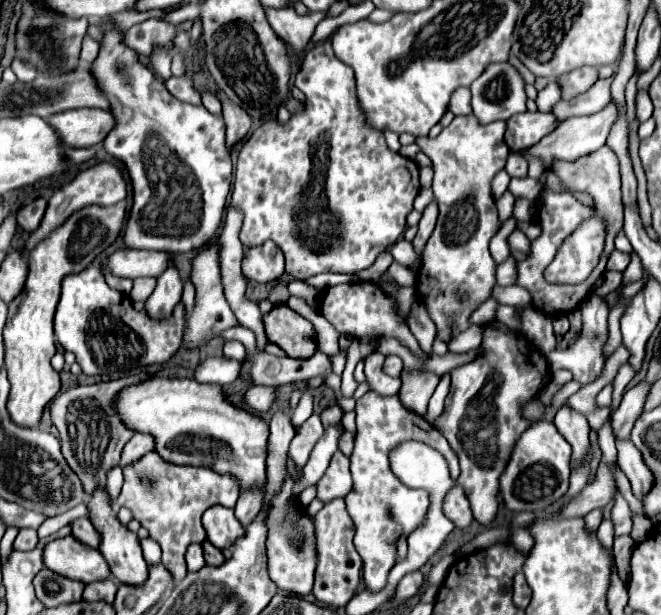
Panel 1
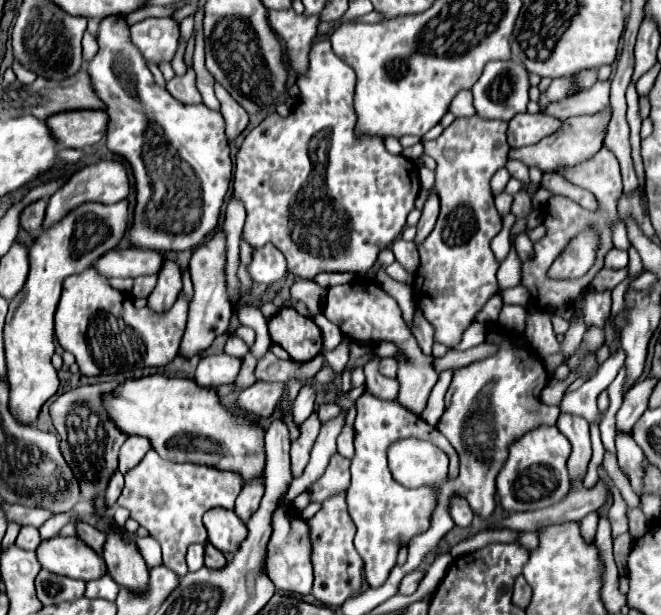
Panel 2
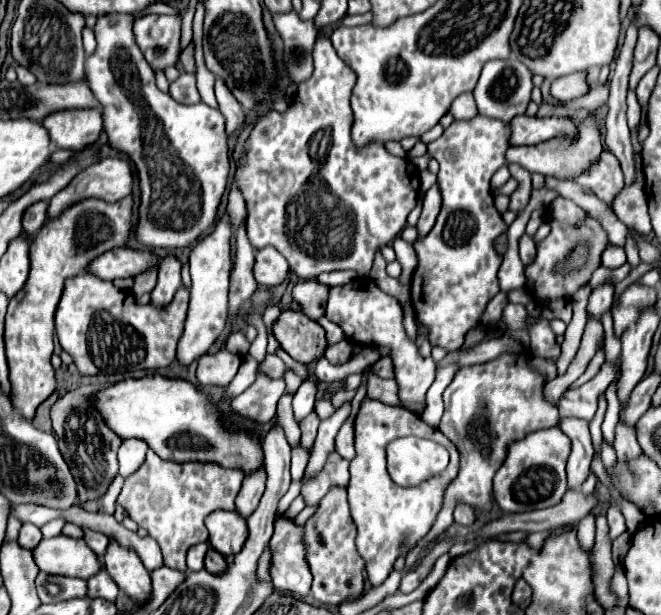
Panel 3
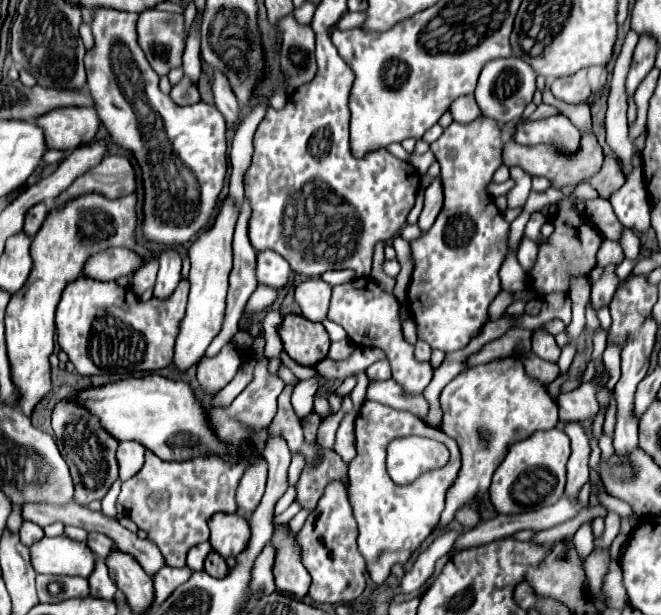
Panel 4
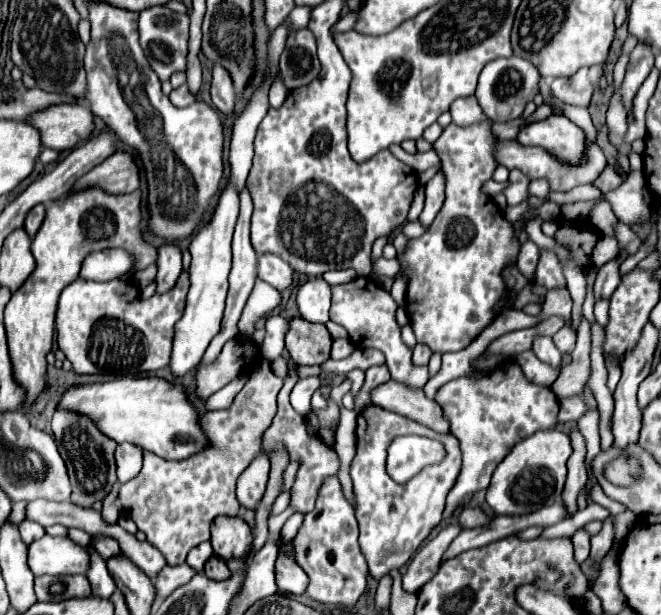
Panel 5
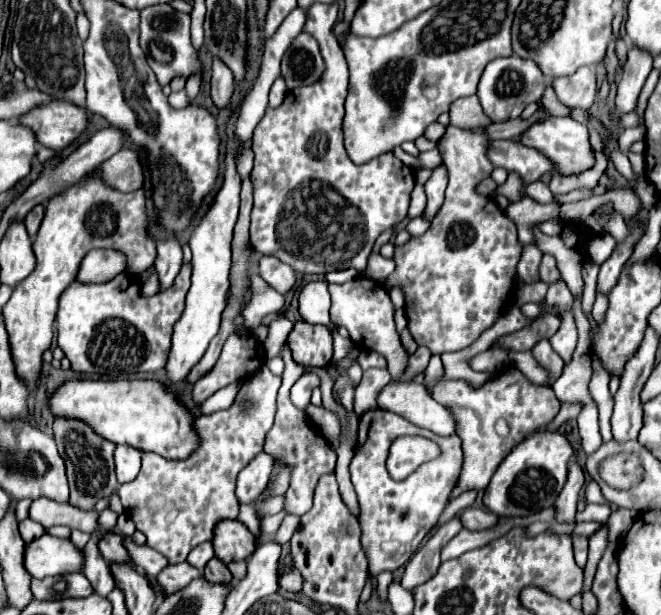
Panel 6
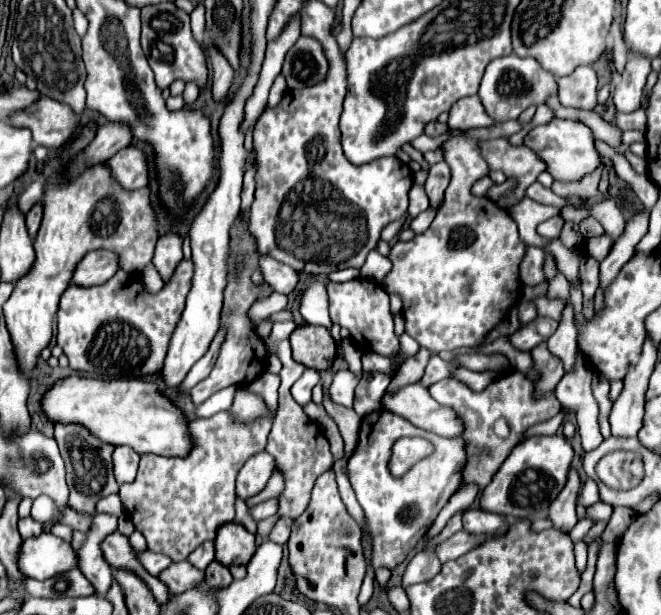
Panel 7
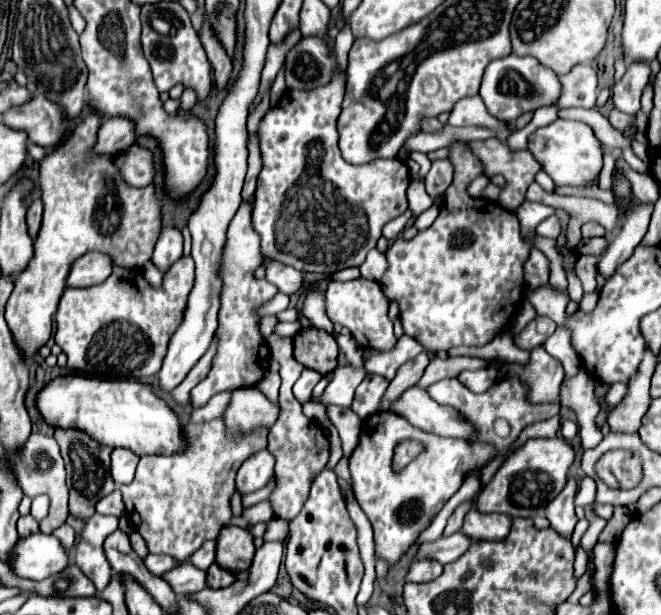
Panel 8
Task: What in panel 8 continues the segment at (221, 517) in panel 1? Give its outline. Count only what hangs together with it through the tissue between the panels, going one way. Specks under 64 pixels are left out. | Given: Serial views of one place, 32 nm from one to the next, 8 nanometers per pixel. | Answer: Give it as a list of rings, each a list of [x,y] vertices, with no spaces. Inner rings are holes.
[[[224,526],[218,536],[216,564],[228,572],[244,572],[254,558],[254,540],[248,530],[236,526]]]

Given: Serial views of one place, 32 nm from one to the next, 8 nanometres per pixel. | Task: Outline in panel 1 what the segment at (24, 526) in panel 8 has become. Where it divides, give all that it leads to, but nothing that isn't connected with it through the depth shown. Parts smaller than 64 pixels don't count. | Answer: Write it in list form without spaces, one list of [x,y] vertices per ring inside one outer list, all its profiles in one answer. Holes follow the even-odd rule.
[[[22,528],[14,540],[14,548],[20,548],[24,552],[36,548],[36,544],[38,544],[38,532],[34,528]]]

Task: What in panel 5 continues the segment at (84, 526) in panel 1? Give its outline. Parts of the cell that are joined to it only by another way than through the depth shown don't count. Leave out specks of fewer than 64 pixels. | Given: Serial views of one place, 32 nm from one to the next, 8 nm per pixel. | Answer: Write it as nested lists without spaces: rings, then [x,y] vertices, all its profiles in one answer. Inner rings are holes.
[[[98,534],[98,536],[92,536],[92,544],[94,544],[94,548],[98,550],[98,554],[100,554],[104,560],[110,560],[110,558],[116,558],[116,556],[124,556],[116,538],[100,536],[100,534]]]

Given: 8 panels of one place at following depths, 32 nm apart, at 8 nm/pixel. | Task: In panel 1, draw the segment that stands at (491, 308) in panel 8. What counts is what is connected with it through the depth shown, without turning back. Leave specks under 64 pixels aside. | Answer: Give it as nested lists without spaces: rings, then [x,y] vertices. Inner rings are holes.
[[[474,115],[457,116],[448,128],[440,132],[438,138],[418,138],[416,144],[422,148],[426,156],[434,162],[434,198],[438,200],[438,224],[428,238],[422,250],[422,264],[416,274],[416,300],[426,306],[432,322],[436,324],[436,336],[442,338],[446,344],[458,334],[454,320],[456,318],[470,318],[470,314],[490,298],[492,288],[496,286],[496,262],[488,250],[490,238],[500,230],[498,212],[492,198],[490,182],[506,166],[506,158],[510,148],[504,142],[506,132],[505,121],[494,121],[490,124],[480,124]]]

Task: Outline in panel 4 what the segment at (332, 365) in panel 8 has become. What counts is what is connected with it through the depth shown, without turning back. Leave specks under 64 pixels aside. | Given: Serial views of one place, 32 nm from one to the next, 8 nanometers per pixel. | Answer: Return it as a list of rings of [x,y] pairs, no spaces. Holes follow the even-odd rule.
[[[290,314],[280,328],[284,350],[302,366],[316,366],[328,356],[330,338],[322,324],[310,322],[304,316]]]

